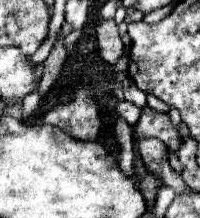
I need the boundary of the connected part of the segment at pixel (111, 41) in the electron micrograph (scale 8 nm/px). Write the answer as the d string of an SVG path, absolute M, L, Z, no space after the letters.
M102 20L96 26L96 42L98 42L100 56L108 64L114 64L124 52L124 44L118 34L118 24L114 20Z

